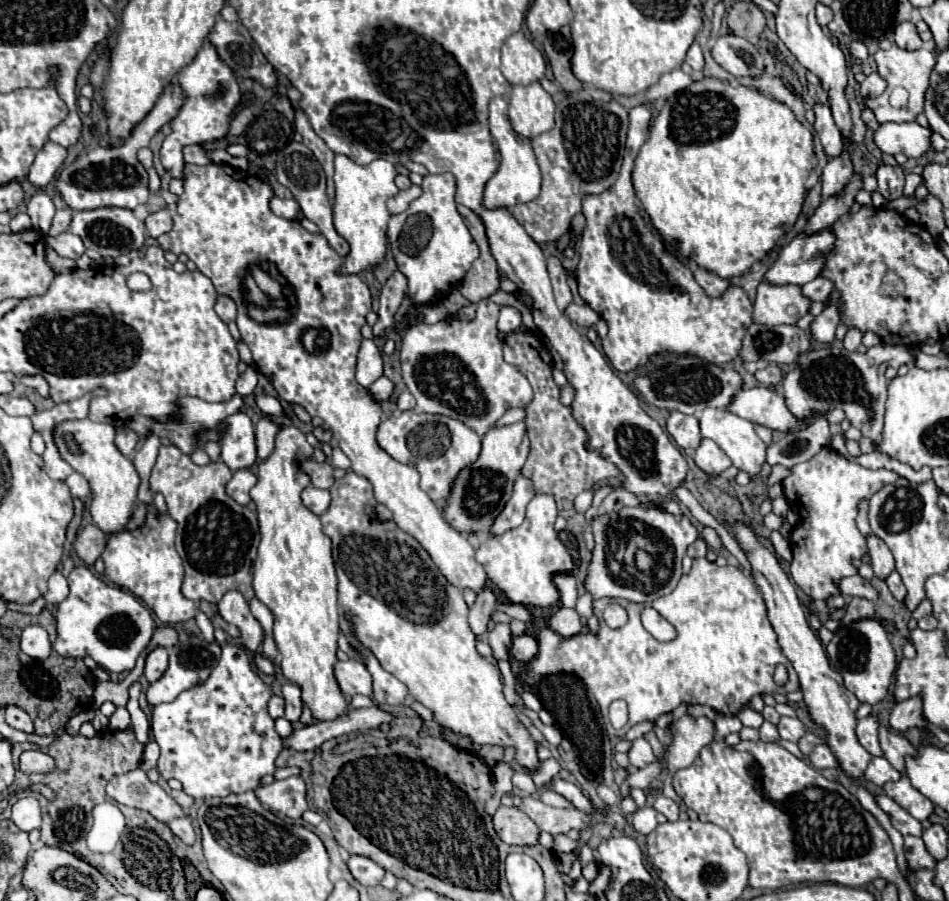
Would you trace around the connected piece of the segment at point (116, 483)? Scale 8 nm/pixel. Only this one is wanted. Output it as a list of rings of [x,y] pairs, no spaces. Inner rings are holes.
[[[74,419],[74,421],[62,421],[52,431],[54,443],[66,463],[72,465],[74,471],[86,477],[90,483],[90,489],[94,493],[90,513],[94,519],[94,525],[102,531],[120,531],[136,507],[136,493],[140,485],[140,477],[128,457],[124,457],[118,447],[114,445],[116,431],[108,423],[96,423],[90,419]]]

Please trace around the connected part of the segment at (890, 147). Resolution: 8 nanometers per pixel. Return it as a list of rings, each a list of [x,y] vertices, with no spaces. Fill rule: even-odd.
[[[916,121],[884,123],[874,133],[874,143],[884,153],[904,153],[906,157],[918,159],[932,149],[932,129],[922,127]]]

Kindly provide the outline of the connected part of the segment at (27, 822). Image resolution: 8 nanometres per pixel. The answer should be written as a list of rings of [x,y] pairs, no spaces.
[[[34,797],[22,799],[22,803],[16,803],[12,807],[12,817],[10,817],[22,831],[32,831],[40,827],[40,805]]]

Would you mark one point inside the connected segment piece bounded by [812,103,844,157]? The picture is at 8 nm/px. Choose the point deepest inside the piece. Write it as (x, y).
(831, 139)

